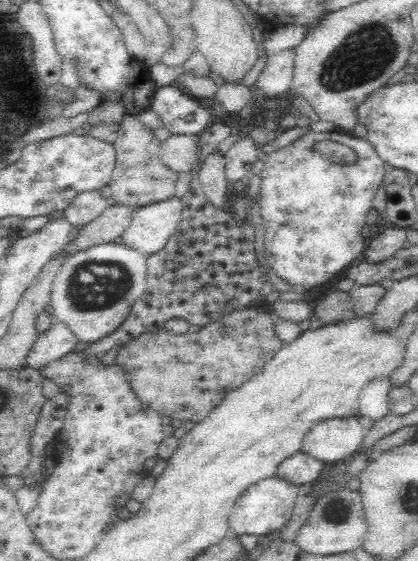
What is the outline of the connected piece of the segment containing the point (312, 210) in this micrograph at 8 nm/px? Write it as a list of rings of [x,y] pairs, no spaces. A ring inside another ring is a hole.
[[[340,129],[318,133],[310,130],[294,142],[267,153],[264,162],[260,173],[259,206],[264,226],[264,257],[269,267],[280,279],[292,285],[295,291],[305,292],[316,286],[321,289],[329,287],[328,281],[342,273],[346,265],[357,263],[366,251],[366,238],[362,235],[362,227],[366,225],[372,200],[388,171],[388,163],[380,157],[375,145],[368,138],[362,139]],[[316,139],[331,139],[349,145],[358,154],[358,163],[340,165],[329,162],[312,149],[312,143]]]

